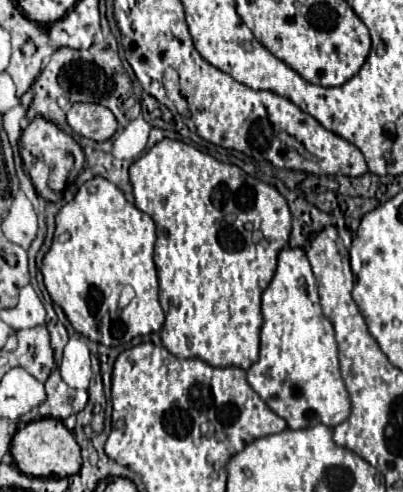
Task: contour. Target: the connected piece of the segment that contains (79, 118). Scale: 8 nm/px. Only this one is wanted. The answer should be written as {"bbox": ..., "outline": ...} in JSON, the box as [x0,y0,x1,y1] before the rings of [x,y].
{"bbox":[67,104,117,142],"outline":[[[73,104],[67,112],[67,122],[75,134],[95,142],[105,142],[117,132],[113,112],[99,104]]]}

